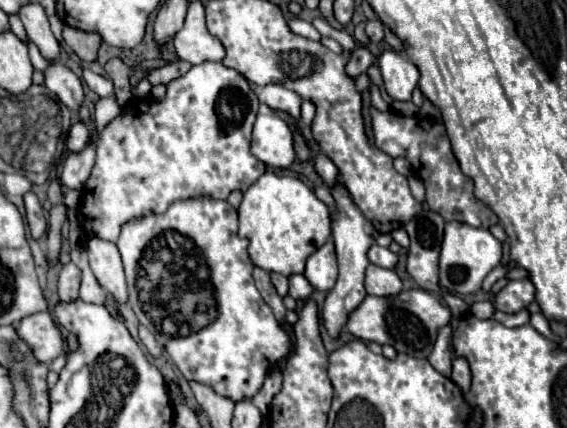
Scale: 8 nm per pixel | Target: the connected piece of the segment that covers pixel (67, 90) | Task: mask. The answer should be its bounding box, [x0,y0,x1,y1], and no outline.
[43,60,83,110]

